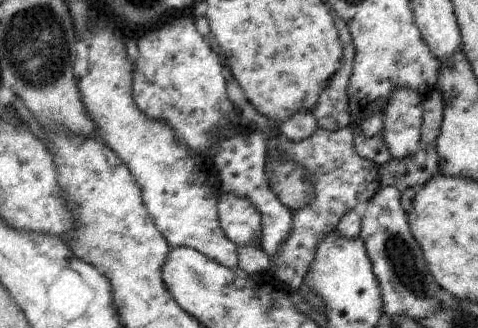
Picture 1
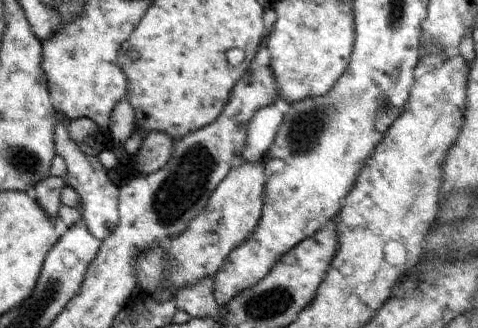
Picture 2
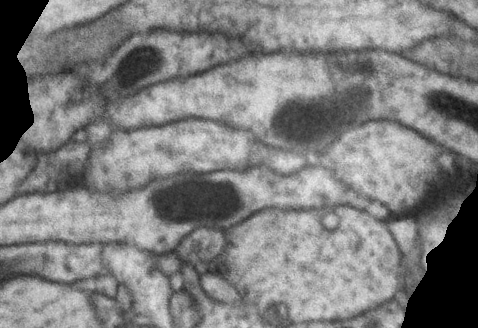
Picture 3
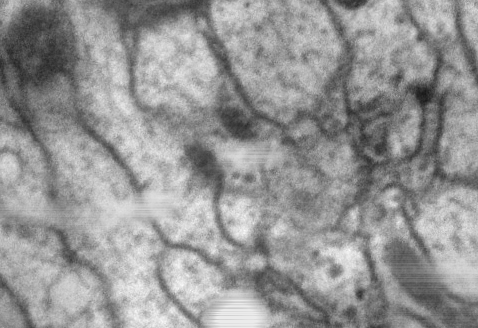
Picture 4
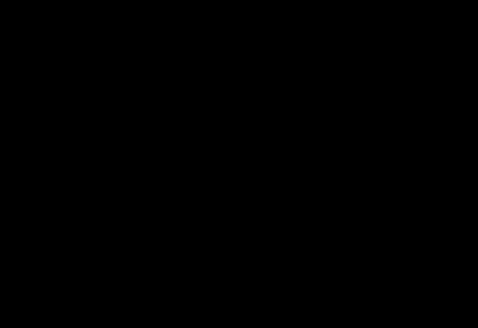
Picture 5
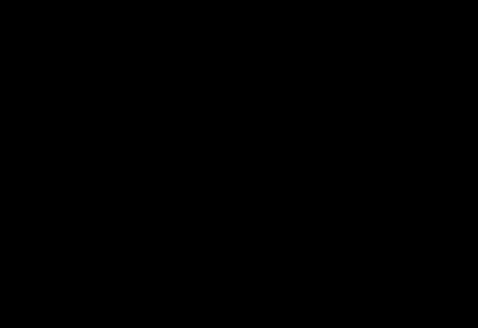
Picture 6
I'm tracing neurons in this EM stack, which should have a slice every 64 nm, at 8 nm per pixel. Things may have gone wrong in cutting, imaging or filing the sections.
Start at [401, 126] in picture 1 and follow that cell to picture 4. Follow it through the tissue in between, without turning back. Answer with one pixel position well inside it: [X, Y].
[401, 140]

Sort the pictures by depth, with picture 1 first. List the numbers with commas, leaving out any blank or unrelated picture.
1, 4, 2, 3

